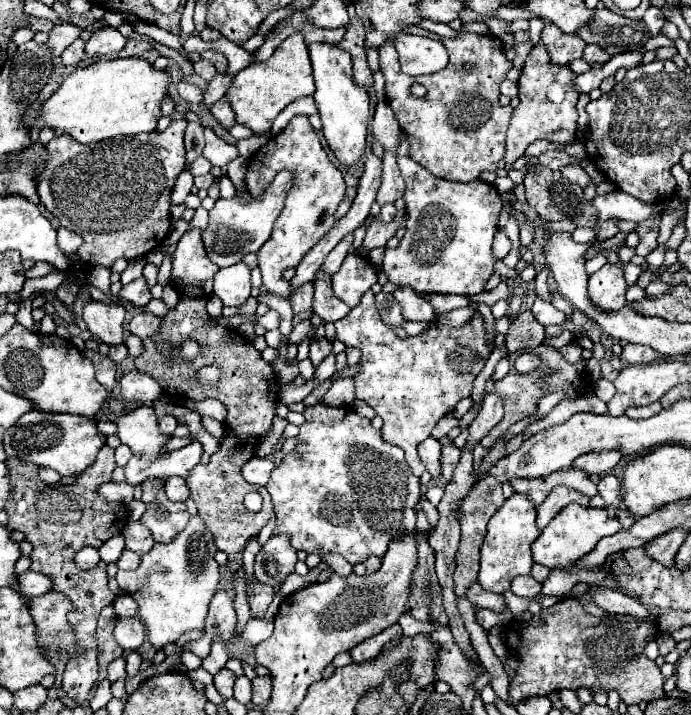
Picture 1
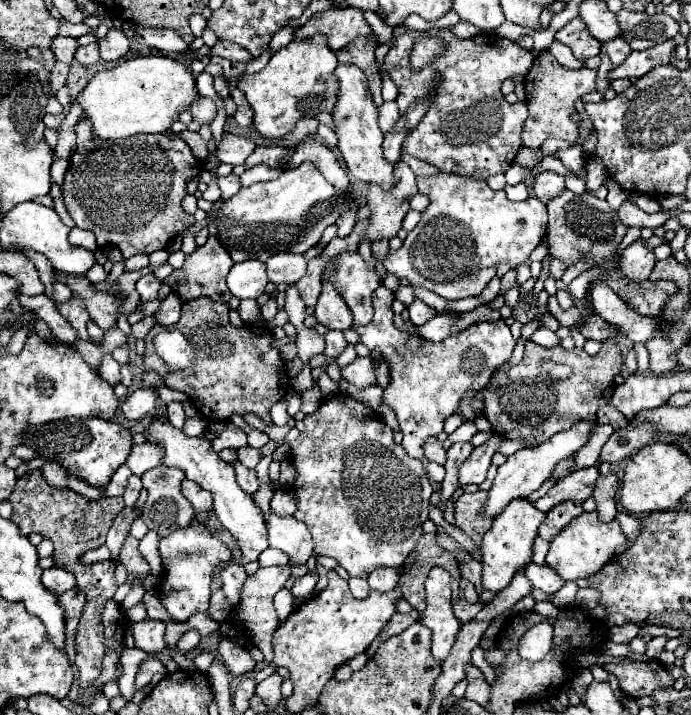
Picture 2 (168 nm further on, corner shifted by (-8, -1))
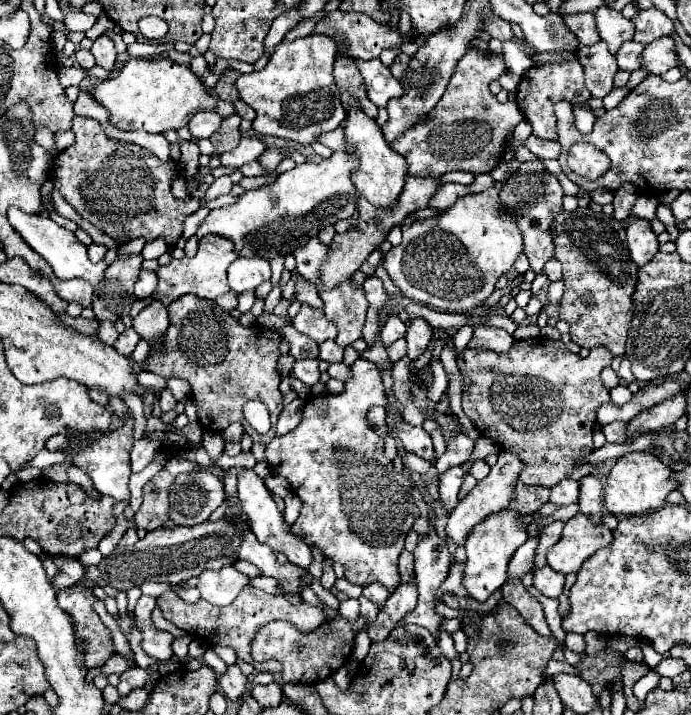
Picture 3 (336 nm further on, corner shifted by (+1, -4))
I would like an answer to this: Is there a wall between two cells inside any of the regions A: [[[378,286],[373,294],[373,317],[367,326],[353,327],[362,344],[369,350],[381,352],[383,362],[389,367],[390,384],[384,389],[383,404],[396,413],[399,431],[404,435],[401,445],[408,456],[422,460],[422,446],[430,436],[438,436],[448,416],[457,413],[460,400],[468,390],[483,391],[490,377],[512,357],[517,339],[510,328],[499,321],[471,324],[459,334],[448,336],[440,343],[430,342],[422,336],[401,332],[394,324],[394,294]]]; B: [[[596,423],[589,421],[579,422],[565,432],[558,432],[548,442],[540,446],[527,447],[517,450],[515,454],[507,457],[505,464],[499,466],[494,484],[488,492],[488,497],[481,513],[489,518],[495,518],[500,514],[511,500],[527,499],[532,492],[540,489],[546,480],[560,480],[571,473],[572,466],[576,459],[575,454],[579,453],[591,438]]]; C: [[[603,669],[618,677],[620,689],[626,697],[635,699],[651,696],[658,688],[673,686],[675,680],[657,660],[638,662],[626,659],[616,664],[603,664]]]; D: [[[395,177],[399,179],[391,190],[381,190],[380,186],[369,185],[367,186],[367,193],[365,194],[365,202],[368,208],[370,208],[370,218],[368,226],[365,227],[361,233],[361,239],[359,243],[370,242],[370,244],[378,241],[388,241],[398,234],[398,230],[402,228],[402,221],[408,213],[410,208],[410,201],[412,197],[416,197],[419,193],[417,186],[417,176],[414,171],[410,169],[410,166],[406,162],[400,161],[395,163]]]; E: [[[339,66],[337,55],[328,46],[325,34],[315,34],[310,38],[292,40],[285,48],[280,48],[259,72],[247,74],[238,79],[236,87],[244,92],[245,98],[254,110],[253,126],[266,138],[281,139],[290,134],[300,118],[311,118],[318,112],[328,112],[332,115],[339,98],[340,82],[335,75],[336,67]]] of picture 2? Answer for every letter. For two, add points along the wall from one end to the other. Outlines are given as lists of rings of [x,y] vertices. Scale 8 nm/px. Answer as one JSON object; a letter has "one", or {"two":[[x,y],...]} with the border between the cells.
{"A":"one","B":{"two":[[574,455],[572,454],[562,459],[551,470],[549,478]]},"C":"one","D":"one","E":"one"}

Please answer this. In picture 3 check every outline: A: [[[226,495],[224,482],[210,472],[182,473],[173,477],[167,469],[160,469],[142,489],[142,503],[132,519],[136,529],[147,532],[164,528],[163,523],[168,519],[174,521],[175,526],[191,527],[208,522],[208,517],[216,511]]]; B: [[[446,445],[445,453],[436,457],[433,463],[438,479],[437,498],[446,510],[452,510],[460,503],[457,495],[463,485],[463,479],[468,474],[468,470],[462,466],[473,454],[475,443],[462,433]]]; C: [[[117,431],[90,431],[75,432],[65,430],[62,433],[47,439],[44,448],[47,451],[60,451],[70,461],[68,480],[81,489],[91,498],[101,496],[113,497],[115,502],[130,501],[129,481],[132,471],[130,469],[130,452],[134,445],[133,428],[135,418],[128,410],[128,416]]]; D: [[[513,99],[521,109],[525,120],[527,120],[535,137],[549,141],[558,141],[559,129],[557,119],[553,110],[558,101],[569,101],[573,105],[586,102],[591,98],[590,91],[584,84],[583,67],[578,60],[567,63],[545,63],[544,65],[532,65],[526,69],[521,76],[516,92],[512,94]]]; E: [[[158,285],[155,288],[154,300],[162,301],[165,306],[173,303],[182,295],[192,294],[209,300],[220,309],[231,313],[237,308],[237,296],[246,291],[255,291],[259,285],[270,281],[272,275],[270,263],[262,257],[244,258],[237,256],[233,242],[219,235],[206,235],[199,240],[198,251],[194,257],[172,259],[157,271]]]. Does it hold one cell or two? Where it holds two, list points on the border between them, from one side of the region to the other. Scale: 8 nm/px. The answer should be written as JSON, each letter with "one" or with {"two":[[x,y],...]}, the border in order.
{"A":{"two":[[175,477],[168,488],[170,518]]},"B":{"two":[[461,466],[448,468],[437,477]]},"C":{"two":[[71,465],[81,469],[101,495]]},"D":"one","E":{"two":[[238,256],[226,271],[228,286],[237,295]]}}

